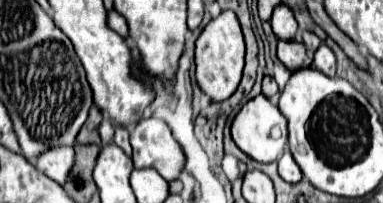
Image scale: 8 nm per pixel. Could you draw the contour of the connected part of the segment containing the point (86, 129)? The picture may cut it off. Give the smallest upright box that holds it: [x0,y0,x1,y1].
[76,105,102,143]

